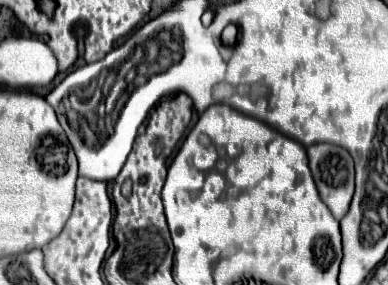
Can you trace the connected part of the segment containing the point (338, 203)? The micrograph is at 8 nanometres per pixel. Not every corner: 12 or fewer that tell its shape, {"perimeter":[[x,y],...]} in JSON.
{"perimeter":[[336,144],[306,148],[322,202],[344,218],[354,194],[354,162]]}

